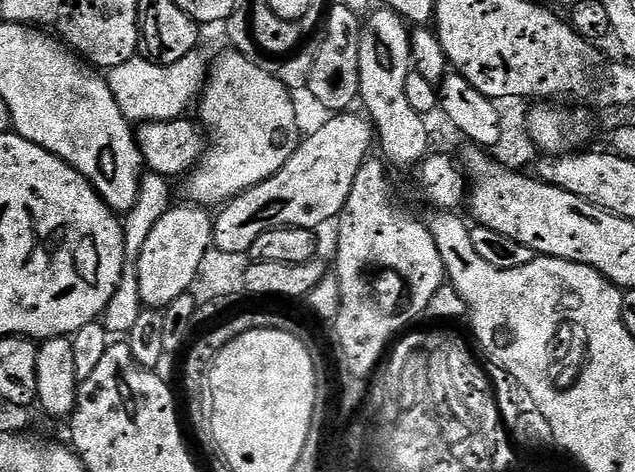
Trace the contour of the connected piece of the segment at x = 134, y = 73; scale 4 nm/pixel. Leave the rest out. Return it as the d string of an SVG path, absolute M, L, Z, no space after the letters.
M201 51L188 53L179 63L157 65L144 55L132 57L127 63L108 70L107 80L115 103L131 123L147 121L176 121L190 112L191 106L198 100L199 94L207 80L211 65Z

